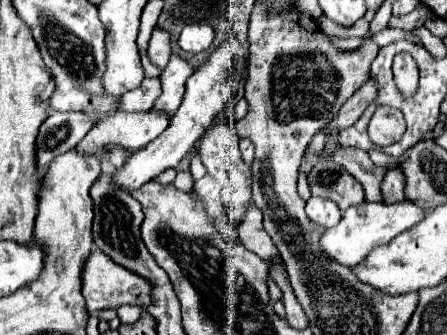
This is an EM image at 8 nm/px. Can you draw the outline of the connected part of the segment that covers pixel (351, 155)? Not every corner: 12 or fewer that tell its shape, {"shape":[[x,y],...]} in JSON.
{"shape":[[336,148],[330,160],[364,186],[368,202],[384,202],[388,166],[360,148]]}

